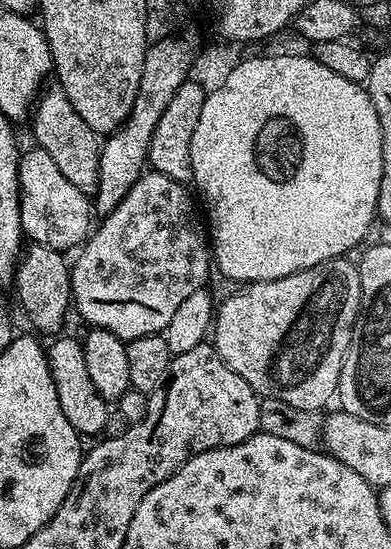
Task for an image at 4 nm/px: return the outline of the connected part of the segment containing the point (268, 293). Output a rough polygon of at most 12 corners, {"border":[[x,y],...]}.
{"border":[[350,258],[245,285],[212,343],[259,397],[335,399]]}

